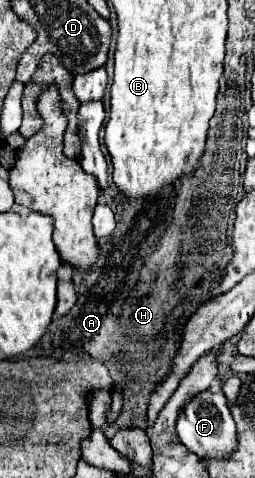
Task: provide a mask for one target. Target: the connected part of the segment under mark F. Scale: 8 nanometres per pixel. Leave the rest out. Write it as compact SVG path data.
M206 390L206 392L202 392L202 394L198 394L198 396L186 406L186 412L180 414L180 418L178 418L178 422L176 422L176 432L178 432L178 438L182 440L182 444L184 444L188 450L192 450L202 462L226 458L226 456L230 456L232 452L236 452L236 448L238 448L236 422L234 422L232 414L230 414L226 396L224 396L220 390L218 390L218 392Z

